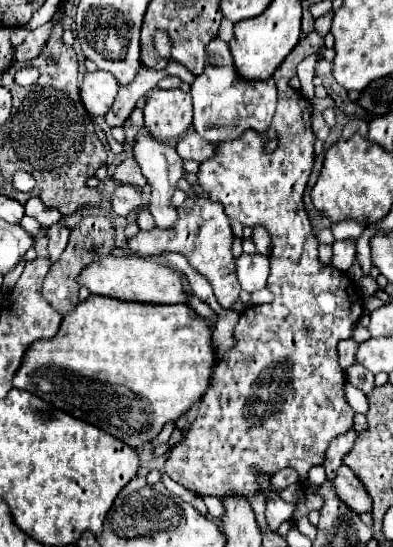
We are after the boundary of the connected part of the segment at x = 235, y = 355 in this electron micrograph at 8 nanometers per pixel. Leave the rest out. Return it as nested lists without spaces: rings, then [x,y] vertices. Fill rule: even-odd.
[[[310,32],[306,38],[302,38],[298,42],[298,46],[286,56],[286,60],[278,66],[278,70],[274,72],[274,80],[276,80],[276,86],[278,86],[278,108],[276,108],[276,114],[274,114],[274,120],[272,120],[272,126],[266,134],[258,134],[254,130],[246,130],[246,134],[242,134],[240,138],[236,140],[230,140],[230,142],[222,142],[222,144],[216,144],[218,150],[216,150],[216,156],[202,162],[200,164],[200,170],[198,170],[198,182],[200,186],[208,192],[208,198],[214,200],[214,202],[220,202],[224,206],[224,212],[230,220],[238,220],[240,224],[262,224],[268,228],[270,236],[272,236],[272,252],[270,252],[270,276],[268,276],[268,284],[266,288],[274,294],[274,300],[270,304],[256,304],[256,306],[250,306],[246,308],[244,312],[240,312],[240,320],[238,324],[234,326],[234,346],[230,350],[224,352],[222,360],[218,360],[216,368],[214,368],[214,374],[212,374],[212,382],[210,382],[210,388],[208,392],[204,394],[202,402],[200,402],[200,410],[198,410],[198,416],[196,420],[190,424],[184,440],[180,440],[176,444],[176,448],[170,452],[168,460],[166,460],[166,474],[182,484],[184,488],[188,488],[190,492],[198,494],[198,496],[216,496],[216,498],[226,498],[226,496],[250,496],[250,494],[256,494],[260,490],[258,486],[258,474],[274,474],[282,468],[292,468],[298,472],[300,476],[300,482],[304,482],[308,478],[308,470],[312,466],[320,466],[324,464],[324,454],[326,454],[326,448],[330,444],[332,438],[336,438],[338,434],[346,434],[348,430],[354,428],[354,410],[352,406],[346,402],[346,396],[344,396],[344,384],[346,384],[346,374],[344,370],[340,368],[338,364],[338,358],[336,358],[336,344],[340,340],[346,340],[346,338],[352,338],[352,330],[354,330],[354,322],[360,320],[362,312],[364,312],[364,302],[362,302],[362,296],[358,296],[356,288],[352,286],[350,278],[332,268],[332,266],[326,266],[320,262],[318,258],[318,240],[312,232],[312,226],[310,226],[310,220],[306,216],[306,210],[304,210],[304,202],[302,202],[302,194],[304,194],[304,188],[308,184],[308,176],[312,172],[312,166],[314,166],[314,132],[312,132],[312,104],[300,96],[296,90],[292,90],[288,86],[288,80],[296,74],[296,66],[306,58],[306,56],[312,56],[312,54],[320,54],[320,48],[322,48],[322,38],[316,34],[316,32]],[[268,138],[278,138],[278,148],[272,152],[272,154],[266,154],[262,150],[262,144],[268,140]]]

